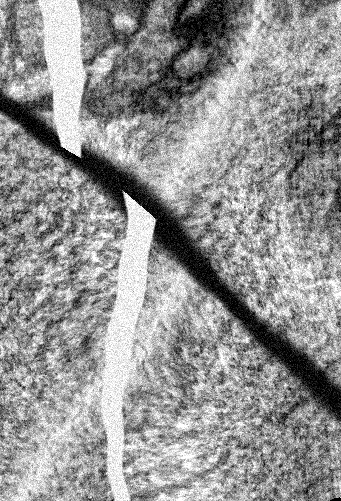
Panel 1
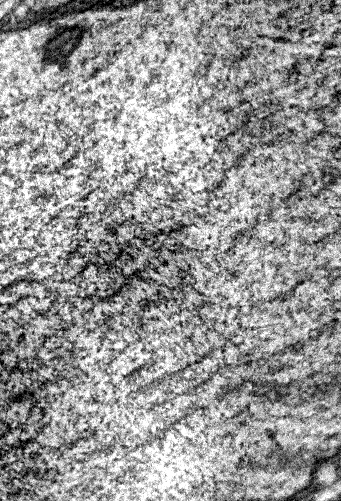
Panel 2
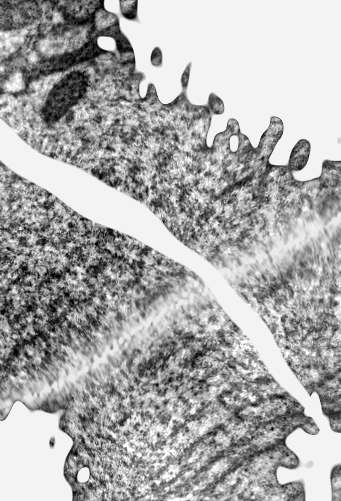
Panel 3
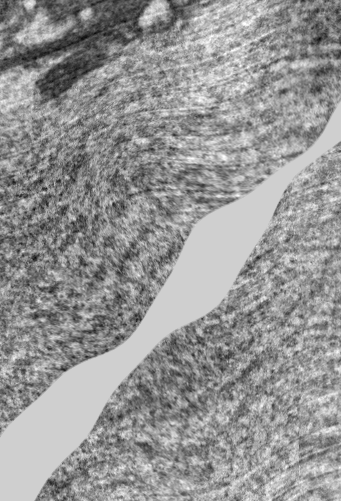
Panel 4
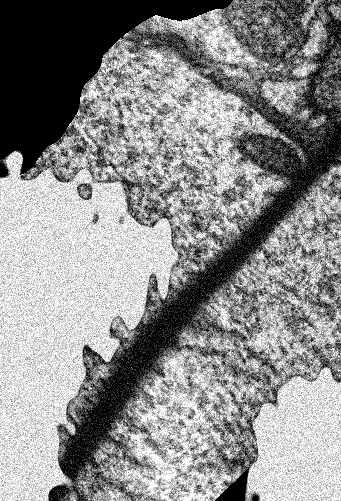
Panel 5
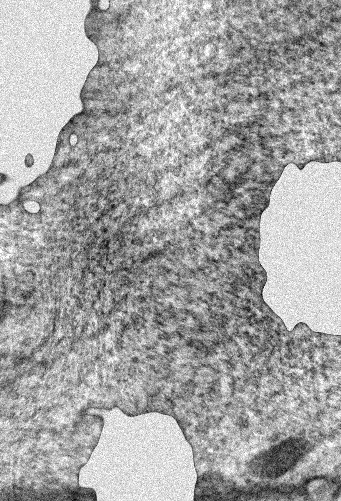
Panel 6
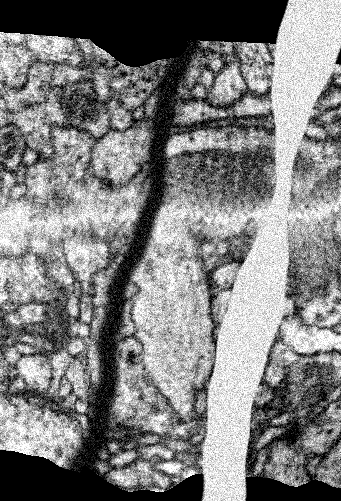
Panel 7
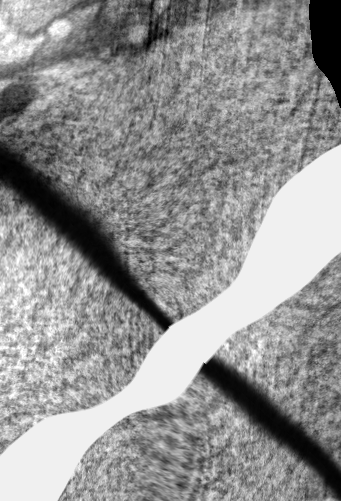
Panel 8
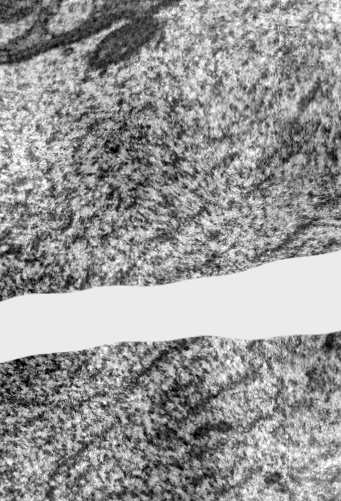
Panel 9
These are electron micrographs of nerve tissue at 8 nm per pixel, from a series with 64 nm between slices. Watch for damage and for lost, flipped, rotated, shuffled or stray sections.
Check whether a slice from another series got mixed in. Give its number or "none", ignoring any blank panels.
7

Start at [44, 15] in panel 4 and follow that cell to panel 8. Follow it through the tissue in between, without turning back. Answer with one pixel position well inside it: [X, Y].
[14, 49]

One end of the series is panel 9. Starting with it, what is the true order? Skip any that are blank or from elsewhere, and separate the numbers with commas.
9, 5, 4, 2, 8, 3, 6, 1

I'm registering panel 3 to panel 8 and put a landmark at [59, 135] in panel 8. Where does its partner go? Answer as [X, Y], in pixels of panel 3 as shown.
[117, 116]

